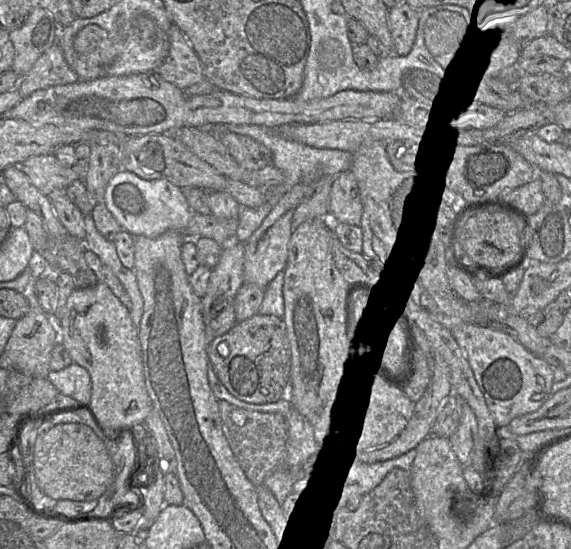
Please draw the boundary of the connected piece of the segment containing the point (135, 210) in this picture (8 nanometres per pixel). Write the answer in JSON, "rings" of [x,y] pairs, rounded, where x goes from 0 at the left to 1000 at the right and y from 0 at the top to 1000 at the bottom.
{"rings":[[[212,310],[189,333],[182,373],[214,415],[233,428],[271,434],[296,419],[320,421],[338,393],[319,344],[292,328],[252,328]]]}

